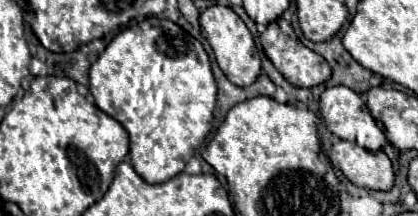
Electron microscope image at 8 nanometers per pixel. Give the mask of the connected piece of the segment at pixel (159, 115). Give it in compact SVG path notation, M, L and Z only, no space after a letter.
M149 17L143 23L121 31L91 65L89 77L89 91L95 99L95 105L127 129L131 137L131 163L147 183L163 183L181 173L187 161L193 157L193 151L211 131L217 85L211 73L209 57L195 37L169 19Z

